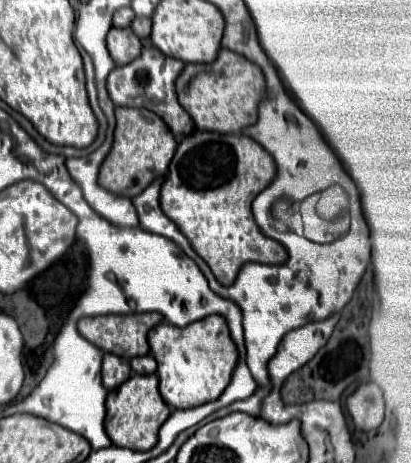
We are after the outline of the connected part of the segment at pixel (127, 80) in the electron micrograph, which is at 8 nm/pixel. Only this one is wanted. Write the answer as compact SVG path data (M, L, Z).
M153 46L143 48L139 58L135 58L133 62L129 62L125 66L117 66L109 74L107 90L109 90L109 96L115 102L115 106L147 108L147 110L155 112L157 116L161 116L175 136L187 136L195 128L195 124L193 124L191 116L185 112L185 108L179 104L177 92L175 92L175 80L183 68L185 68L185 62L165 56L163 52L159 52Z

